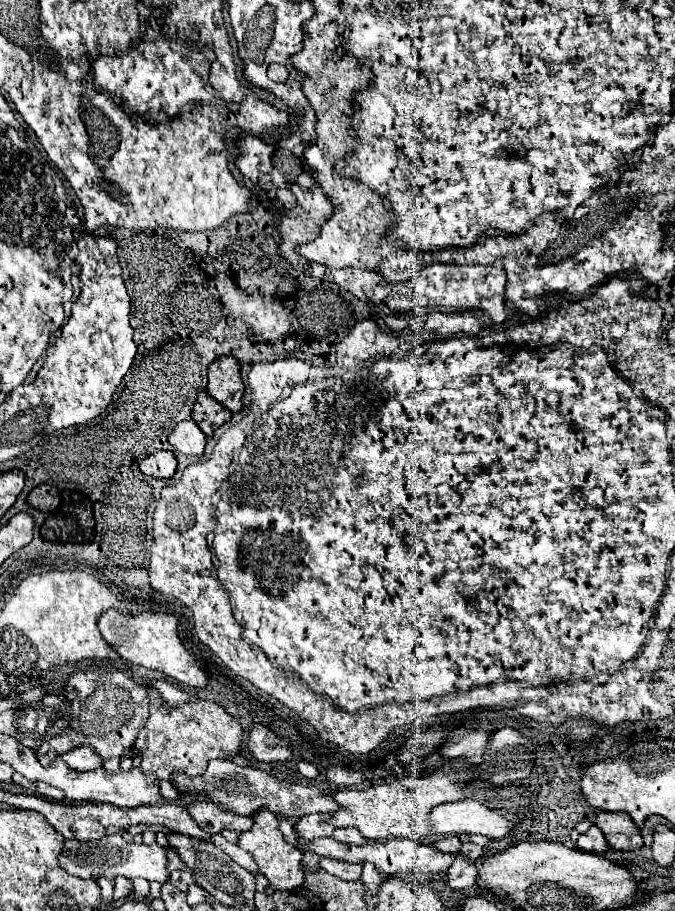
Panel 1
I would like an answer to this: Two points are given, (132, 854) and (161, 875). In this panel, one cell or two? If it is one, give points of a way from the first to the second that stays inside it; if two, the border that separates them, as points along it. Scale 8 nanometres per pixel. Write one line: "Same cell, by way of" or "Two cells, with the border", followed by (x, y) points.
Same cell, by way of (147, 864)

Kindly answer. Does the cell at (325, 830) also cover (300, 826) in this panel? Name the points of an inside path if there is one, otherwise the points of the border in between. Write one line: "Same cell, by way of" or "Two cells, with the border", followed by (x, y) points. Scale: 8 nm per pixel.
Same cell, by way of (312, 827)

